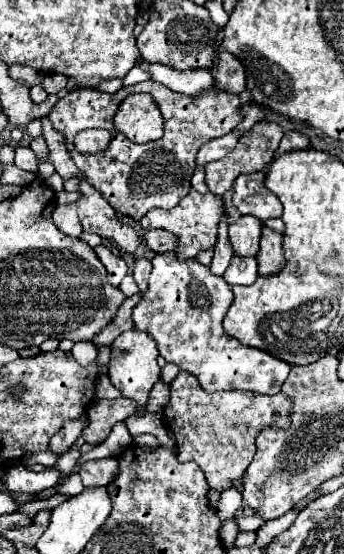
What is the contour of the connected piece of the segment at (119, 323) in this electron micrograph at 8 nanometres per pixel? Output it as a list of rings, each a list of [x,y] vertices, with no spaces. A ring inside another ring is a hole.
[[[135,294],[131,298],[127,298],[123,302],[123,306],[119,308],[119,314],[115,316],[115,320],[111,322],[111,326],[107,326],[107,330],[103,330],[99,334],[99,338],[93,338],[95,344],[111,344],[119,334],[127,332],[127,330],[133,330],[135,324],[132,320],[133,306],[137,306],[141,302],[141,294]]]

